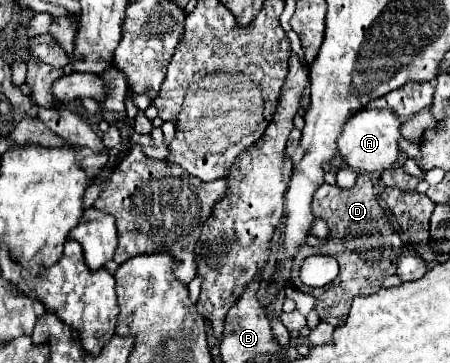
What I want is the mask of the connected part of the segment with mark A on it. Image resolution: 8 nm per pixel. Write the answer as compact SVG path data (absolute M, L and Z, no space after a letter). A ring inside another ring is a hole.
M360 111L354 117L350 117L338 137L338 153L342 159L354 169L364 173L384 171L392 167L398 159L398 139L400 139L400 119L392 111Z

